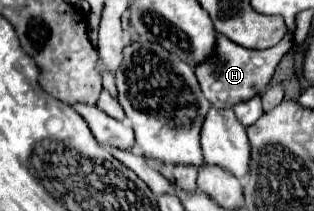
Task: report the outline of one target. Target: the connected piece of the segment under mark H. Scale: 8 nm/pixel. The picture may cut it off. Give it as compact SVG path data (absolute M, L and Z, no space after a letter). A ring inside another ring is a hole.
M287 30L287 34L281 38L281 42L277 46L273 46L269 50L259 50L259 52L243 48L243 46L219 36L215 56L209 62L197 66L197 70L195 70L195 76L203 90L203 96L207 96L207 100L211 102L213 108L233 108L235 104L261 94L271 84L277 64L281 62L285 52L291 50L291 46L293 46L291 30ZM221 96L227 96L227 100L223 100Z

